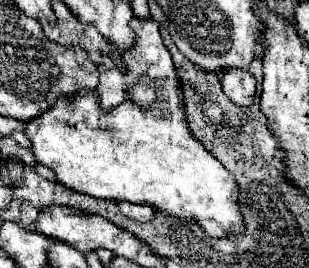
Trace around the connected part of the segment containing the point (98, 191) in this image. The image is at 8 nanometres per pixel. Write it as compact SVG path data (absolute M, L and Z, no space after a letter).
M135 19L131 21L131 29L137 33L137 43L131 51L123 53L123 62L127 67L125 72L147 70L148 78L152 78L151 81L161 87L161 91L157 91L155 103L149 109L143 109L133 101L129 101L127 97L117 109L101 111L93 91L79 93L71 101L61 99L41 117L35 117L33 121L27 123L25 133L31 139L35 161L53 169L57 181L73 191L93 195L99 199L151 205L155 211L161 211L165 215L179 219L193 219L213 239L241 235L245 231L245 225L239 211L237 181L233 181L233 175L187 129L185 111L179 97L181 85L177 81L171 53L163 45L159 23L153 19Z

